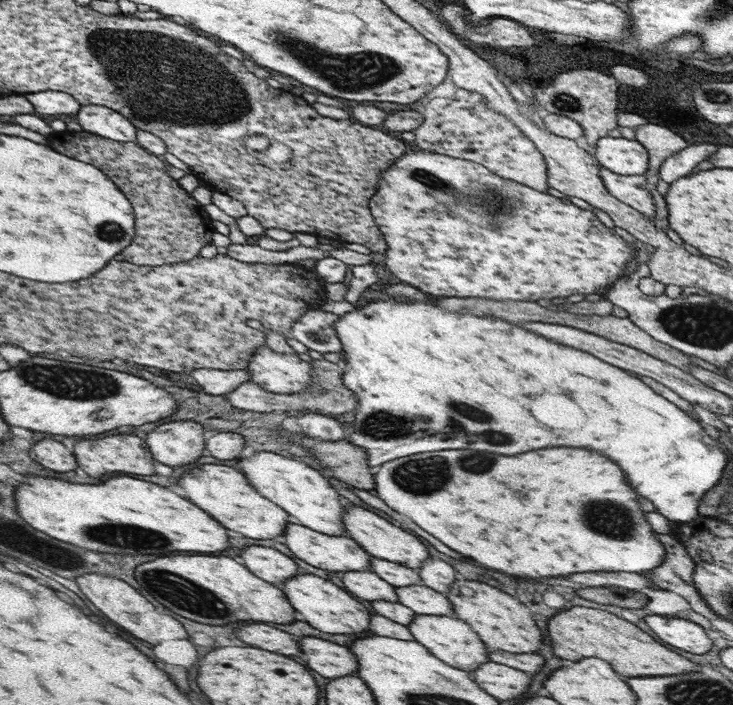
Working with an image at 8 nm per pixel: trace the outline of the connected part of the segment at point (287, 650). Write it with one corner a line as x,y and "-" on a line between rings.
240,624
238,628
234,628
234,634
248,646
260,646
262,650
276,650
276,654
294,656
300,652
296,640
290,634
280,632
278,628
266,624

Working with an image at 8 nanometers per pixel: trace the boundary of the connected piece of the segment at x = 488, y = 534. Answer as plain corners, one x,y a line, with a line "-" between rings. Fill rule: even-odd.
544,448
534,450
518,456
498,456
488,452
474,452
474,450
436,450
434,452
416,453
397,458
380,465
380,470
374,474
375,489
378,496
396,512
410,516
422,530
438,538
448,548
460,552
466,558
476,560
478,564
504,572
514,578
556,578
556,576
570,576
576,572
648,572
659,567
666,560
663,544
656,540
656,533
645,520
645,512
640,509
637,492
634,492
622,474
622,470
608,458
580,448

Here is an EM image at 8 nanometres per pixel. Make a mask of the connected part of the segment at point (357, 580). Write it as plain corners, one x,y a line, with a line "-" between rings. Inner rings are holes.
346,572
342,574
344,588
364,600
396,600
394,588
380,580
374,572

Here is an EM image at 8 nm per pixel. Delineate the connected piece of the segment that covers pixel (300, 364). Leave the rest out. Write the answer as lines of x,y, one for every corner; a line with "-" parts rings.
266,344
256,349
246,370
251,374
250,381
255,382
264,390
276,394
294,394
307,390
313,382
311,363
300,360
298,354
282,355
272,351

